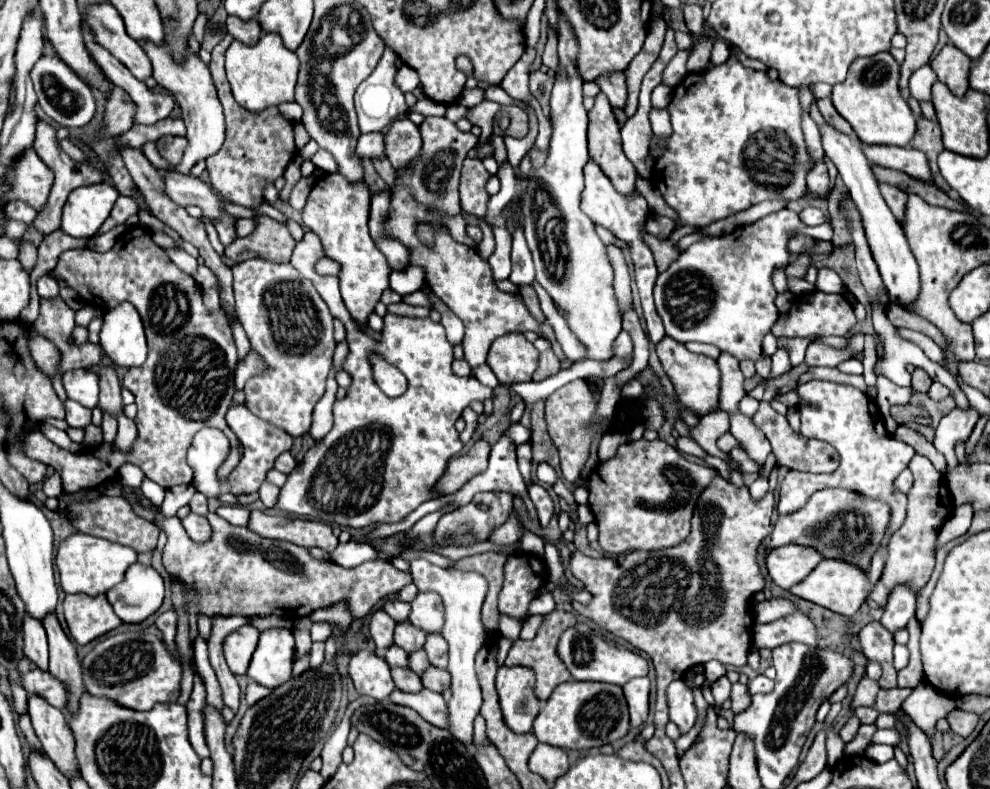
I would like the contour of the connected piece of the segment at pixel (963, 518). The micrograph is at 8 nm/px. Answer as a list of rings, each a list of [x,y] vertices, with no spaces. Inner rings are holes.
[[[962,504],[960,508],[956,508],[952,512],[952,516],[946,520],[946,524],[942,526],[940,534],[938,534],[938,542],[936,542],[936,550],[940,546],[944,546],[946,542],[962,536],[968,532],[970,528],[970,522],[972,522],[972,514],[974,514],[974,508],[972,504]]]

